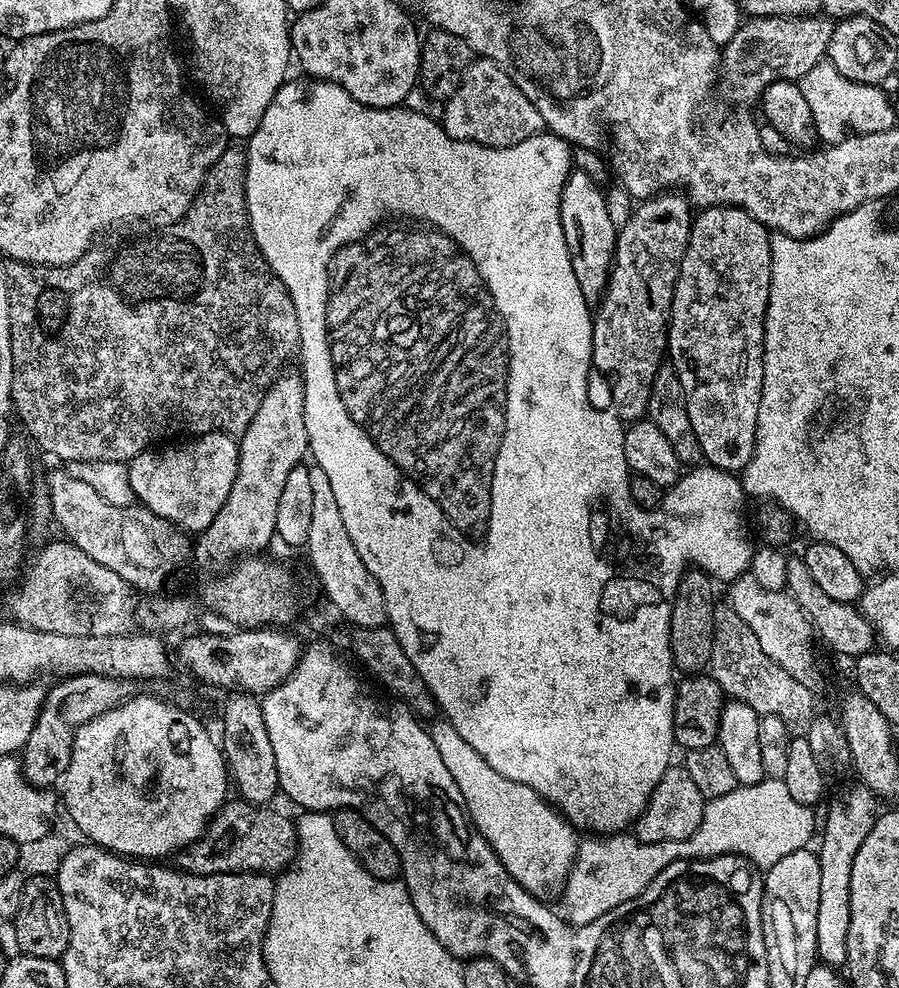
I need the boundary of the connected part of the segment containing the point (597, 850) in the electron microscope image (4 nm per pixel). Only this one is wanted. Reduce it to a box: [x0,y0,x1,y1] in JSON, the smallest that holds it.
[562,834,690,926]

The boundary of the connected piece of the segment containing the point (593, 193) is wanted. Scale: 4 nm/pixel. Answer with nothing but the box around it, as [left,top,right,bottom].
[560,170,617,306]

